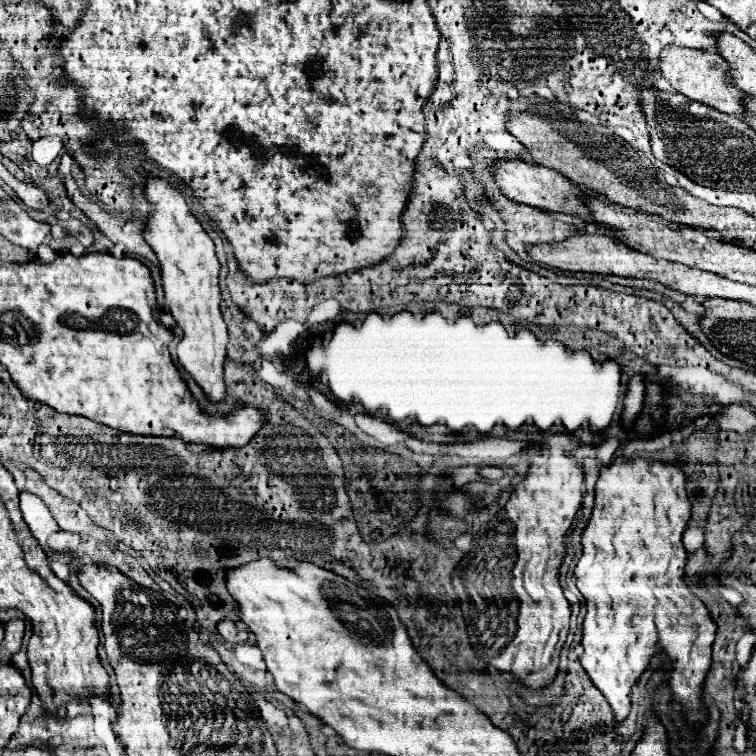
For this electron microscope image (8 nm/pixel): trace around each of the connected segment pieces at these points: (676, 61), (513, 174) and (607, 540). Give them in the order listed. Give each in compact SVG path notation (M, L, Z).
M669 46L669 48L661 50L659 68L661 68L661 74L669 80L669 84L683 96L687 96L699 104L711 106L725 114L739 114L739 116L743 114L741 98L745 94L735 92L735 88L731 88L731 84L727 84L723 80L723 72L727 72L727 64L723 64L723 58L719 54L681 48L681 46Z
M493 160L491 168L489 168L491 176L497 180L497 186L501 188L501 192L515 202L533 206L533 208L541 208L541 210L553 210L553 212L563 212L569 216L577 216L577 218L587 218L587 212L583 212L583 206L579 204L579 188L567 180L565 176L561 176L559 172L533 164L533 162L525 162L525 160Z
M615 458L613 464L601 470L595 488L595 508L591 520L581 536L583 556L575 568L575 584L587 600L587 614L583 622L583 652L579 656L581 666L589 674L591 682L607 698L615 722L621 724L631 710L631 686L639 682L647 670L653 652L657 652L661 640L661 652L671 660L669 688L673 700L683 704L685 720L691 728L707 722L709 712L701 702L703 682L711 668L711 644L715 640L715 622L711 620L703 602L689 590L685 582L685 562L687 552L683 548L681 536L687 528L691 516L691 504L685 492L685 474L681 466L671 466L663 462L651 462L643 458L625 460Z

